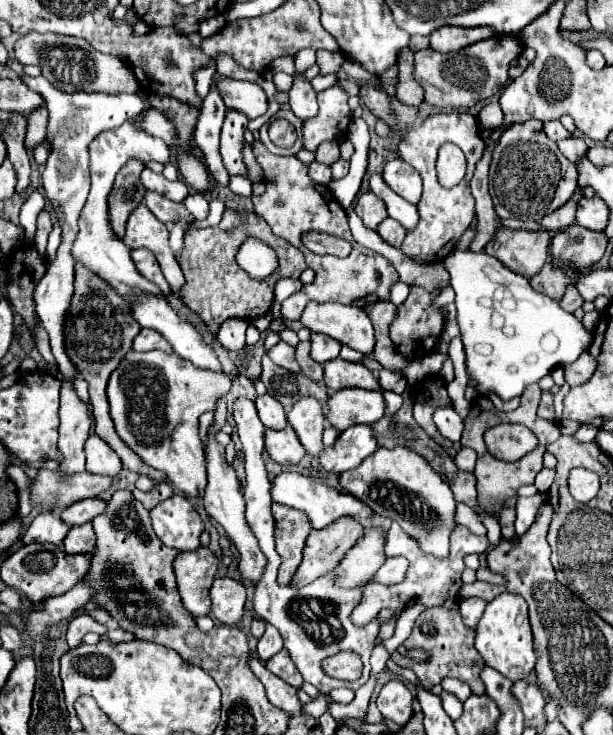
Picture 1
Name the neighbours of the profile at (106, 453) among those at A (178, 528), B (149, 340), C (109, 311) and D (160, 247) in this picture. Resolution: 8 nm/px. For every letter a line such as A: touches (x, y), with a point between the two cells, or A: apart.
A: apart
B: apart
C: touches (110, 447)
D: apart

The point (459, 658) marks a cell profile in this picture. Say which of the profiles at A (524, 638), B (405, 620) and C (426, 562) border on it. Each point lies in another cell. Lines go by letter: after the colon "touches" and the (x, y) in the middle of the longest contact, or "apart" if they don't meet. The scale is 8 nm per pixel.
A: touches (477, 649)
B: touches (414, 625)
C: touches (442, 605)

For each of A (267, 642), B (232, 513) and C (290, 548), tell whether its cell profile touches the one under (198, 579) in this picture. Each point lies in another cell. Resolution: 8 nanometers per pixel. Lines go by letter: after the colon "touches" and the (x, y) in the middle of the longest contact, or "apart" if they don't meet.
A: apart
B: apart
C: apart

